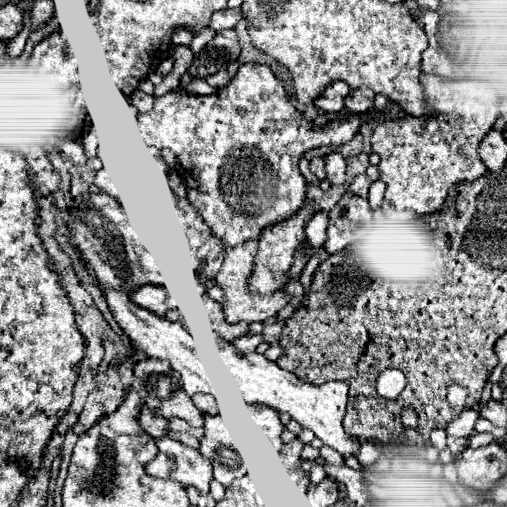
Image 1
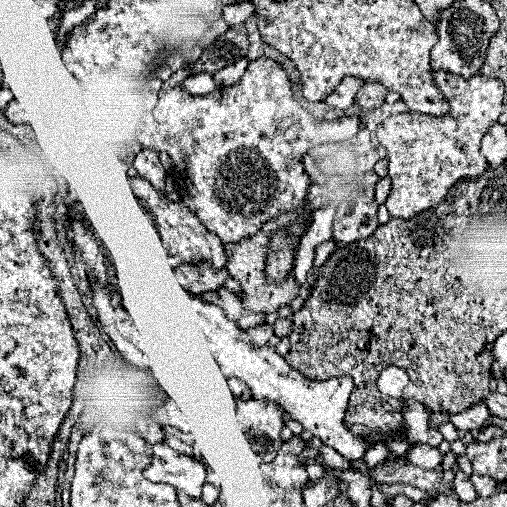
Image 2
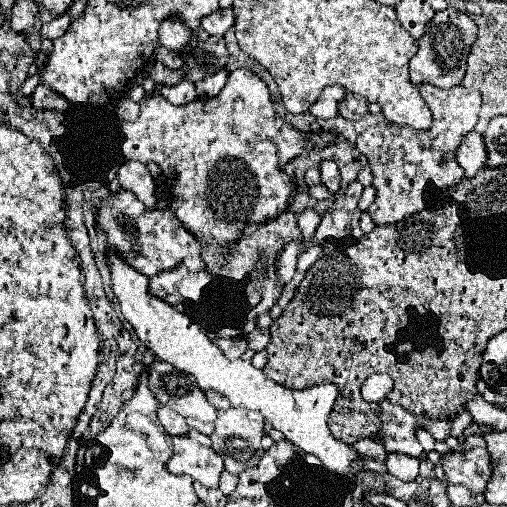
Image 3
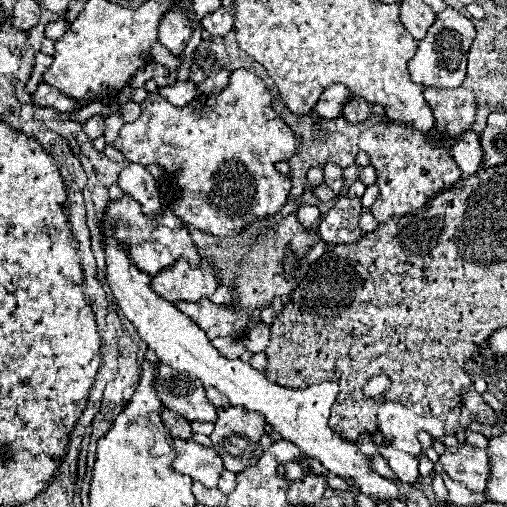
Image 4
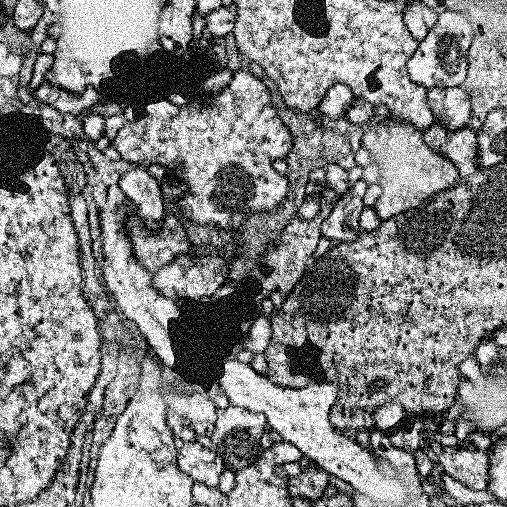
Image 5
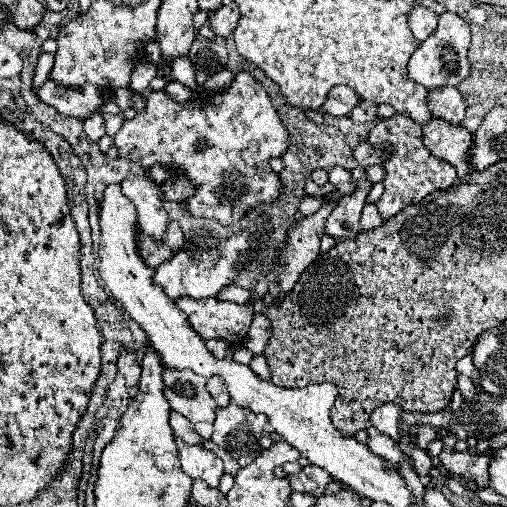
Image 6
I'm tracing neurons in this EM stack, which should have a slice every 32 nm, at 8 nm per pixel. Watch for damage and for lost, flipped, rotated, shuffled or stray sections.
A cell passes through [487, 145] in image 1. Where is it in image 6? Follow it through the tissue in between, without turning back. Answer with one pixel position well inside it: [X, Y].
[446, 142]

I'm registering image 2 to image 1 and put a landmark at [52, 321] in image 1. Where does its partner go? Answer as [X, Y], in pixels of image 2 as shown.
[46, 324]

